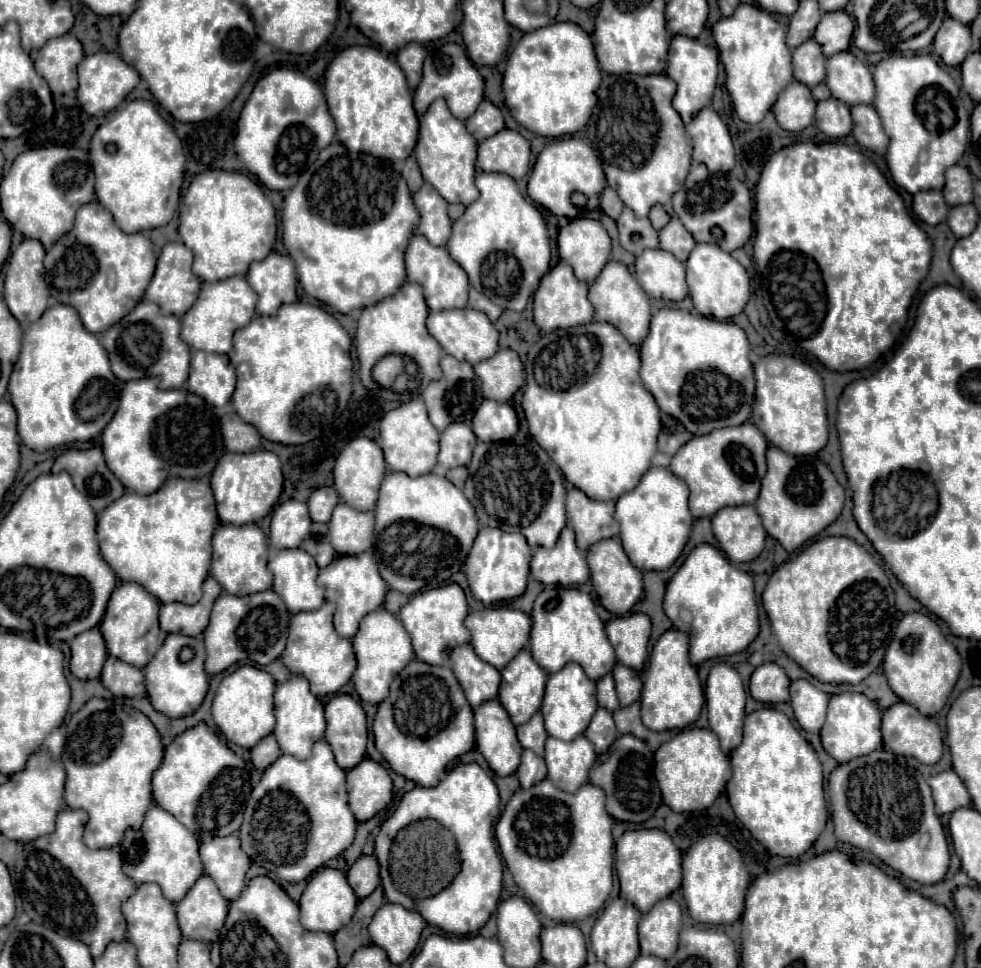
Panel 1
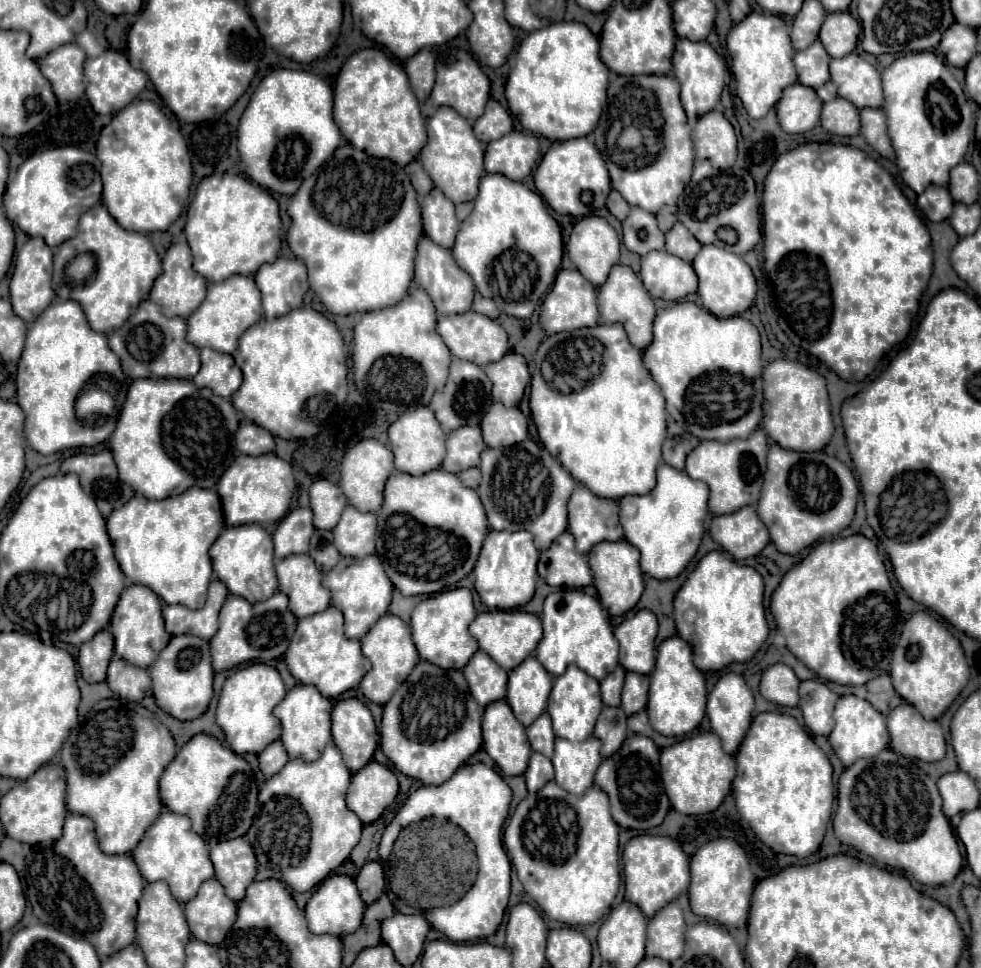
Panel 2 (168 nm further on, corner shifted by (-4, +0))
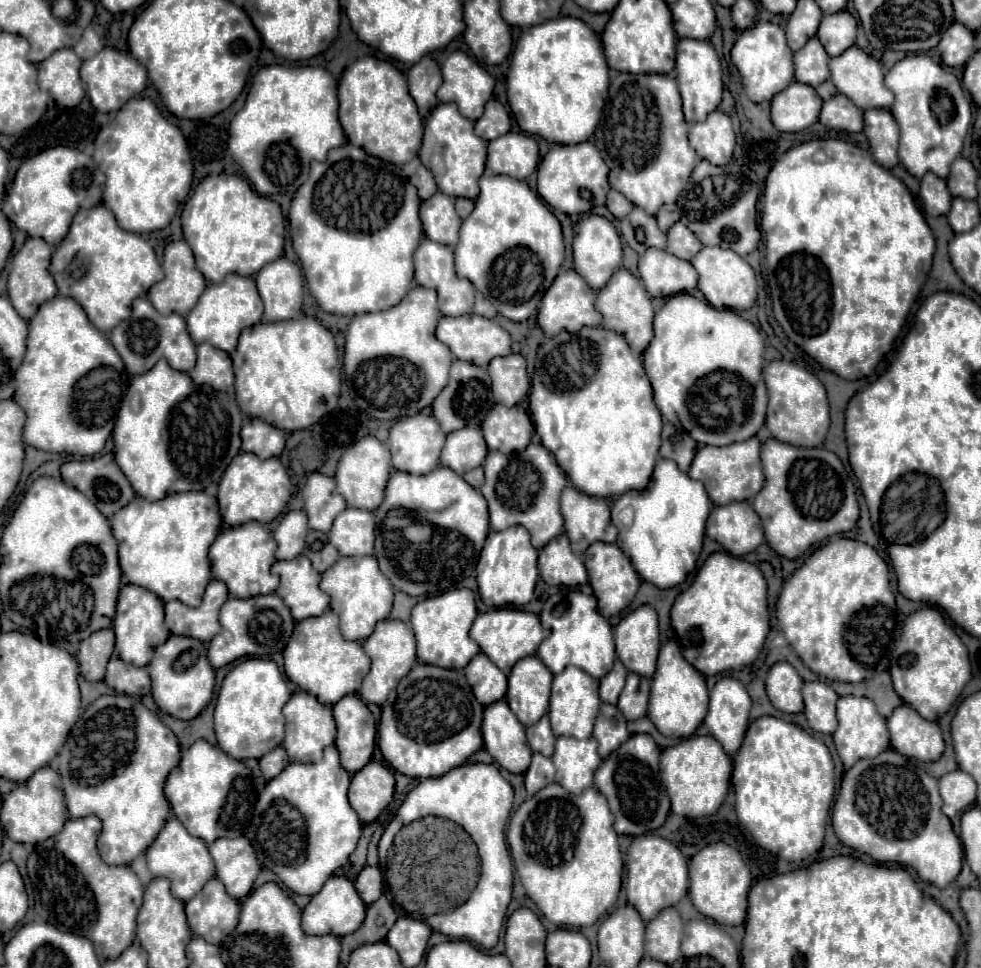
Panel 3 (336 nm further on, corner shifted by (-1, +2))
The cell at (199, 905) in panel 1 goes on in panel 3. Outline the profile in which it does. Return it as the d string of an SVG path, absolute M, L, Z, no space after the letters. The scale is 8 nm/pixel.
M211 878L195 898L185 902L185 912L193 934L203 936L209 944L221 944L239 922L239 902L227 896L217 878Z

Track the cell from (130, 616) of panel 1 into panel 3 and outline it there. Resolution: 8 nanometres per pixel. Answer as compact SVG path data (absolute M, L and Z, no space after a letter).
M125 584L119 592L117 600L117 616L113 620L113 630L117 636L115 650L119 652L123 662L135 664L135 666L147 666L151 662L151 656L155 652L155 632L167 632L163 622L163 606L165 602L159 600L153 592L147 592L145 588L139 588L135 584Z

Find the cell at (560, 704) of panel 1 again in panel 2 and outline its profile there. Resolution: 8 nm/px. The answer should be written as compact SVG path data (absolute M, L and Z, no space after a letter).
M568 666L568 670L554 680L554 688L548 698L548 714L552 718L556 736L566 738L566 740L578 740L578 742L590 738L600 710L602 710L600 684L596 678L590 678L578 666Z

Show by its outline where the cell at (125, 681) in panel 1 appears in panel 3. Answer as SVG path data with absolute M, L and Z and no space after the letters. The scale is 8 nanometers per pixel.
M113 656L107 664L105 684L111 686L117 694L127 696L145 696L151 692L151 678L145 668L135 668L121 658Z

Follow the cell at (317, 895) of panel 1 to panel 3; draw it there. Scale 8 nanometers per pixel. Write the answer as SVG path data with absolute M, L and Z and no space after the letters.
M331 876L327 880L327 884L321 888L321 892L315 894L311 898L311 902L305 906L301 924L303 924L303 930L307 934L345 936L345 934L355 932L361 926L363 920L365 920L365 904L359 898L359 894L355 892L353 882L349 878L345 878L345 876Z

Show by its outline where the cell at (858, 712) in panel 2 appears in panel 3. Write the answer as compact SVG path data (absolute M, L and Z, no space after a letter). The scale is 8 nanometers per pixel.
M843 696L837 702L837 720L839 726L833 734L835 748L845 764L845 768L851 768L861 758L879 756L879 752L889 748L889 732L885 718L877 712L875 704L869 698L857 698L857 696Z

